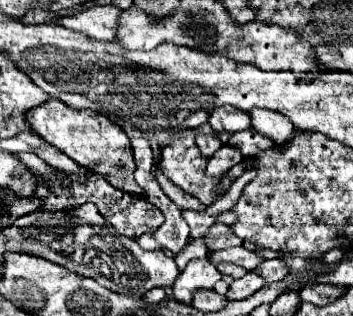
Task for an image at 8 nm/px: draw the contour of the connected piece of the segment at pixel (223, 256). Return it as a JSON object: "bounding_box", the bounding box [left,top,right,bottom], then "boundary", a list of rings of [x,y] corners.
{"bounding_box":[208,246,262,270],"boundary":[[[240,246],[240,248],[228,248],[228,250],[212,250],[208,260],[212,264],[222,264],[222,262],[232,262],[232,264],[238,264],[238,266],[244,266],[246,270],[254,270],[262,258],[256,256],[252,250]]]}

